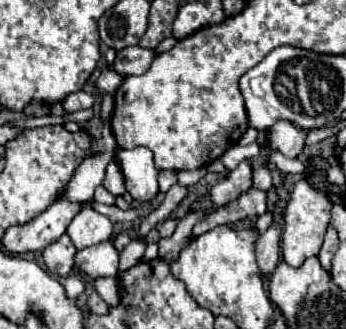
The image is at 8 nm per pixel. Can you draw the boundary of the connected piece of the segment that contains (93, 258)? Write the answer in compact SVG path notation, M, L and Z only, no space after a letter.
M102 242L80 250L74 262L92 278L114 276L114 272L118 272L118 252L112 242Z

